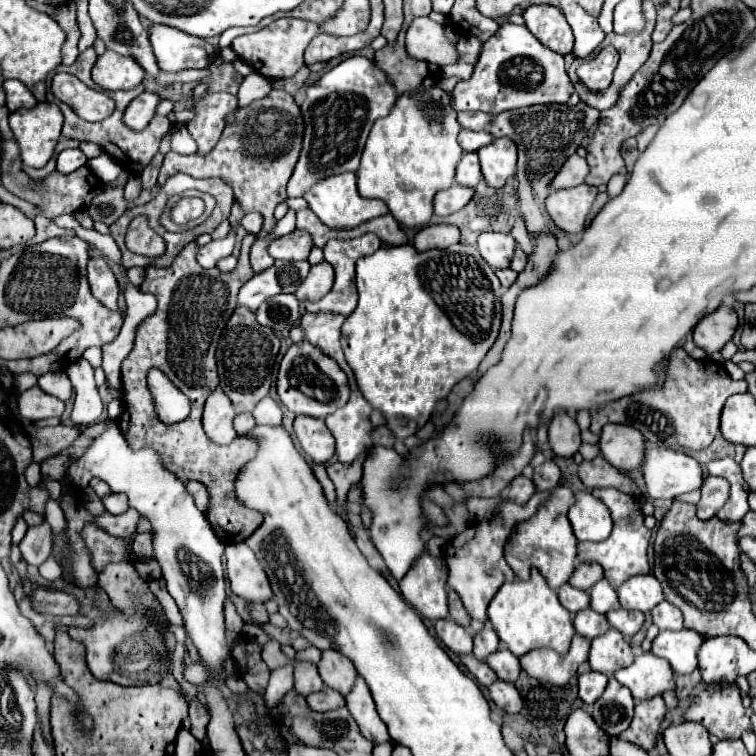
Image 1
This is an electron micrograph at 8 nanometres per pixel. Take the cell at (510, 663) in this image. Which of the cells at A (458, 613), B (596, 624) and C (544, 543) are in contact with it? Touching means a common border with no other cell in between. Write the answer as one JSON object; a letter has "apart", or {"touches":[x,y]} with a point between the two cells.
{"A":"apart","B":"apart","C":"apart"}

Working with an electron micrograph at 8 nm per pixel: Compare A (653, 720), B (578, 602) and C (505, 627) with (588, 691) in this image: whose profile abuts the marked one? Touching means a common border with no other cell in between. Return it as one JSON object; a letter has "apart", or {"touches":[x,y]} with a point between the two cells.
{"A":"apart","B":"apart","C":"apart"}

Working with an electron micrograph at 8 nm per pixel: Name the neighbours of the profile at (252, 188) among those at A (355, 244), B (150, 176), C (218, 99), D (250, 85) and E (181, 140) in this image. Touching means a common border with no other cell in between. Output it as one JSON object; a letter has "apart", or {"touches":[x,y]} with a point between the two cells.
{"A":"apart","B":{"touches":[159,169]},"C":{"touches":[215,145]},"D":{"touches":[253,101]},"E":{"touches":[183,154]}}

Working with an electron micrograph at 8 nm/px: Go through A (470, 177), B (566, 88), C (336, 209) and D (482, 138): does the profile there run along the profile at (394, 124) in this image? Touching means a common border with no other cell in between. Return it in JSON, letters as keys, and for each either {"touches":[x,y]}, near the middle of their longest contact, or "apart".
{"A":{"touches":[456,167]},"B":{"touches":[452,102]},"C":{"touches":[369,197]},"D":{"touches":[458,142]}}

